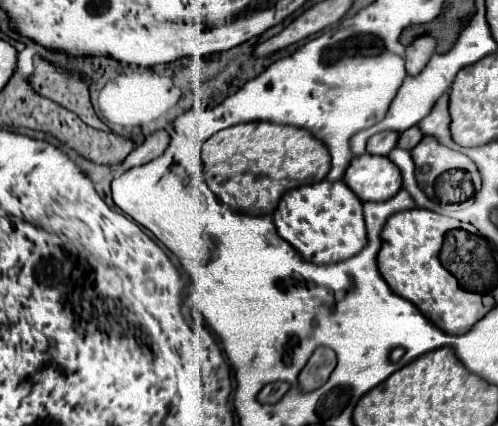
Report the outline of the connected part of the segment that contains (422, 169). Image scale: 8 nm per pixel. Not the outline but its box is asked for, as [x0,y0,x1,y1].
[411,136,481,206]

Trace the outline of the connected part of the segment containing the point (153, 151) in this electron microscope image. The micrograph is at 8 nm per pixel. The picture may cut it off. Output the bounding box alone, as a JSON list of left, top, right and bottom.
[127,128,171,168]

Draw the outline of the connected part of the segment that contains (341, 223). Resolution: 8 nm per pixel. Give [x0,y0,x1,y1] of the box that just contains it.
[273,180,367,264]

